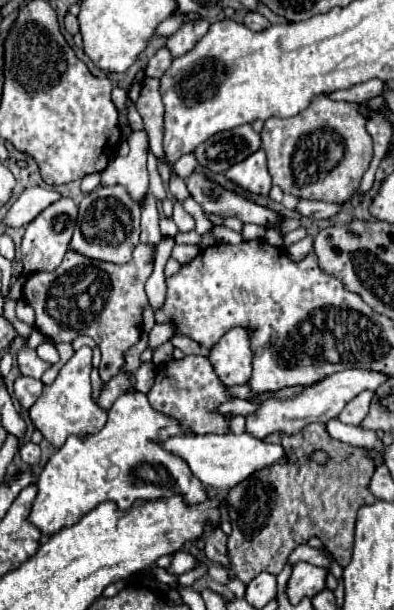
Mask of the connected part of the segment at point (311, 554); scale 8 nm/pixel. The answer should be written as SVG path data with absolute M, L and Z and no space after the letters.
M307 544L297 546L297 548L289 554L287 564L295 566L295 564L299 564L299 562L309 562L309 564L315 564L315 566L321 566L321 568L329 568L329 556L327 556L327 552L317 550L317 548L311 548L311 546L307 546Z

